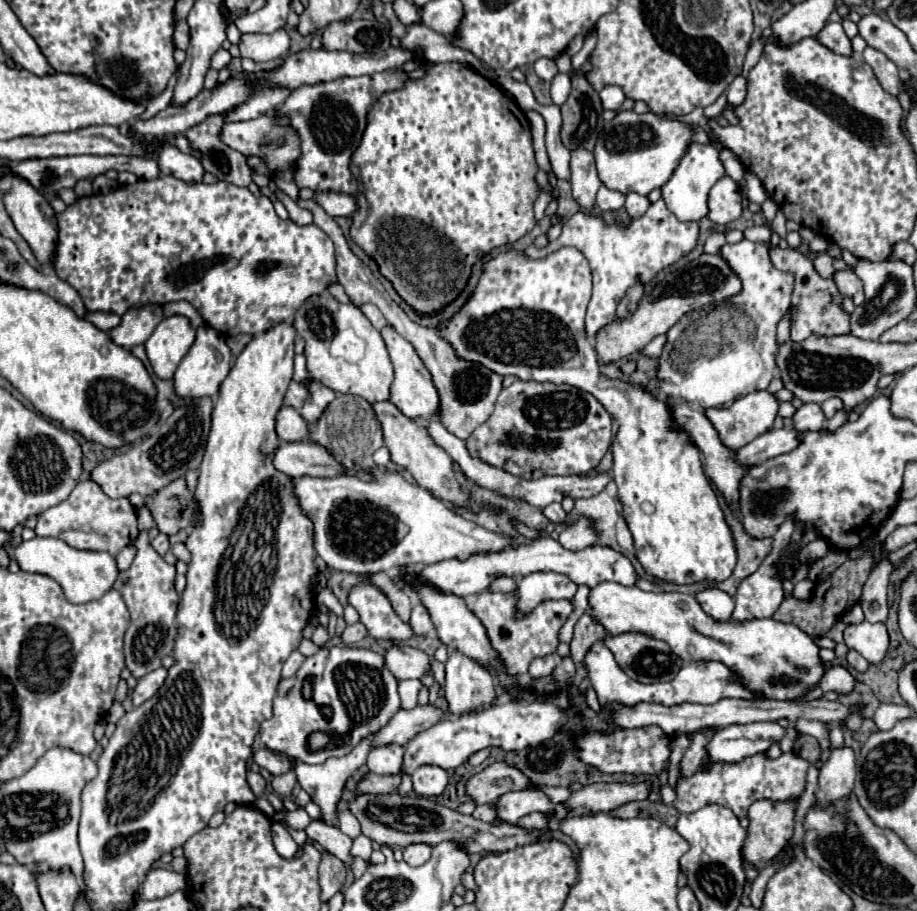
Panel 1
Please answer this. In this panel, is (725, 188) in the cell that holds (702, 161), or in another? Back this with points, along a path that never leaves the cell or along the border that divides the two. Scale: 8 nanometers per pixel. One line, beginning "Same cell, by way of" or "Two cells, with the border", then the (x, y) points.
Two cells, with the border (706, 221), (709, 213), (709, 192), (722, 177), (726, 176)

